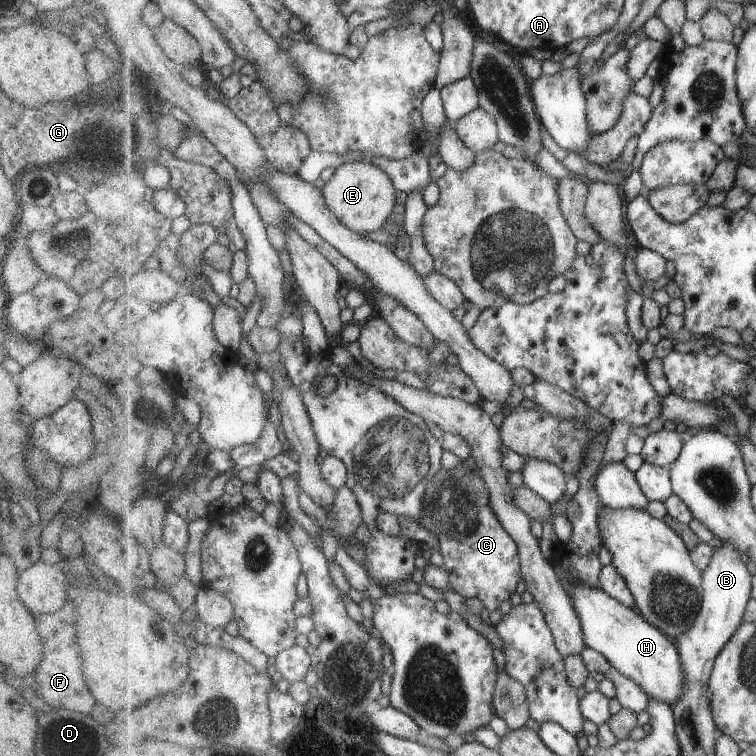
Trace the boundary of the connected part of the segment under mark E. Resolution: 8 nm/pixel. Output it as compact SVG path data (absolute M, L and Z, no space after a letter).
M366 162L342 164L324 183L322 191L331 212L335 212L335 216L338 216L347 228L366 236L383 228L383 224L391 218L397 200L397 189L390 174Z

